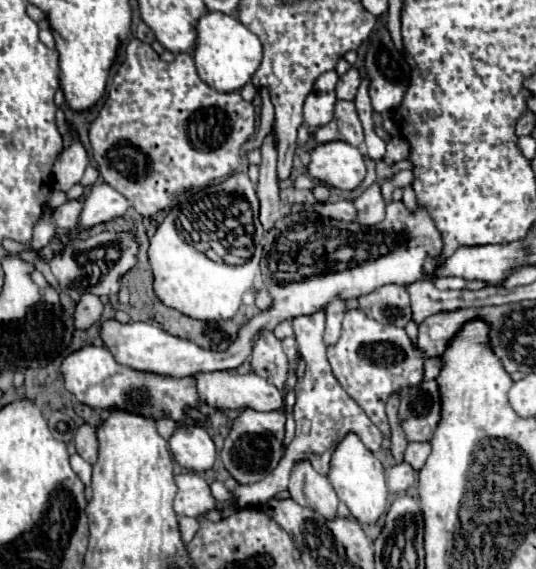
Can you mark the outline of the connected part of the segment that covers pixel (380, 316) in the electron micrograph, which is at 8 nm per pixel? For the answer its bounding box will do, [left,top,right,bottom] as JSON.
[359,284,411,328]

